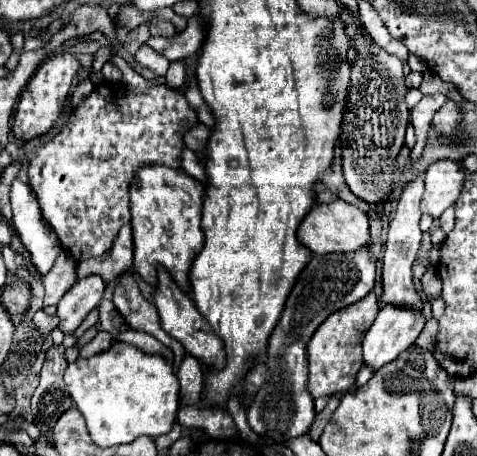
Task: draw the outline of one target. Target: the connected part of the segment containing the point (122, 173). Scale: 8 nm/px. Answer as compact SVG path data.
M100 81L94 85L92 93L72 109L68 123L58 135L42 145L28 165L28 185L38 197L38 205L46 223L56 231L62 247L76 259L100 257L110 251L114 243L114 231L118 235L120 227L130 221L130 195L128 189L136 179L136 173L146 165L166 165L180 169L184 133L198 123L196 111L190 107L188 99L166 87L154 85L144 93L130 91L122 81Z

